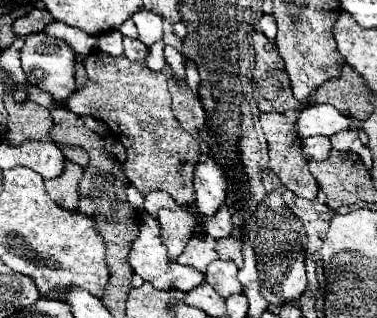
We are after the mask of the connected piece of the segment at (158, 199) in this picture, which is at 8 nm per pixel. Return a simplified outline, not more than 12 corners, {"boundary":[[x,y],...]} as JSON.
{"boundary":[[165,192],[145,196],[145,212],[157,218],[161,208],[177,210],[179,204]]}

